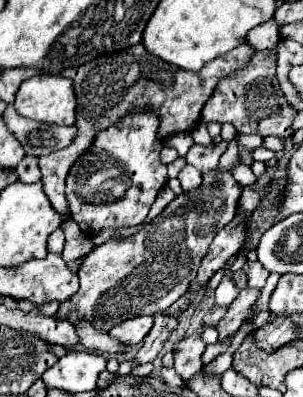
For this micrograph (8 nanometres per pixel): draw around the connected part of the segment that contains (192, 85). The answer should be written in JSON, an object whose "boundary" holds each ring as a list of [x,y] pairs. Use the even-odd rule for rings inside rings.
{"boundary":[[[139,43],[135,47],[127,47],[123,51],[117,51],[115,55],[103,55],[91,63],[85,63],[81,67],[67,69],[60,74],[69,77],[73,81],[75,97],[77,97],[77,109],[75,109],[75,139],[71,147],[65,147],[63,151],[43,155],[39,157],[39,169],[41,169],[41,183],[43,191],[49,197],[51,205],[59,213],[67,213],[67,201],[65,201],[65,187],[63,179],[67,171],[71,169],[71,163],[91,147],[95,141],[95,135],[111,125],[115,125],[119,119],[133,111],[153,111],[159,117],[159,139],[165,141],[177,133],[191,133],[199,121],[201,121],[201,109],[205,107],[207,99],[211,97],[217,83],[233,75],[235,71],[243,69],[247,65],[247,59],[255,53],[255,47],[249,43],[239,45],[235,51],[227,53],[225,57],[215,59],[213,63],[207,63],[203,71],[191,73],[183,71],[179,67],[171,67],[169,63],[163,63],[159,57],[145,51],[145,47]]]}

